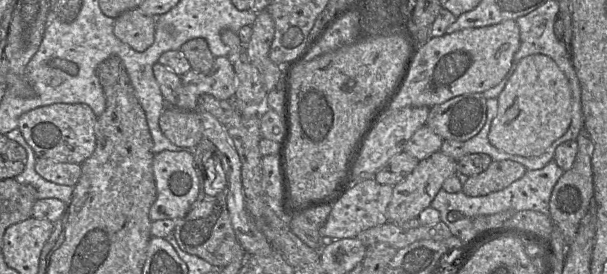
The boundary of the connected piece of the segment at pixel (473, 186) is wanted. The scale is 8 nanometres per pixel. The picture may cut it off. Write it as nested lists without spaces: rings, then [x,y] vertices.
[[[492,160],[486,170],[468,177],[462,192],[470,197],[485,196],[508,187],[526,171],[526,167],[512,160]]]

